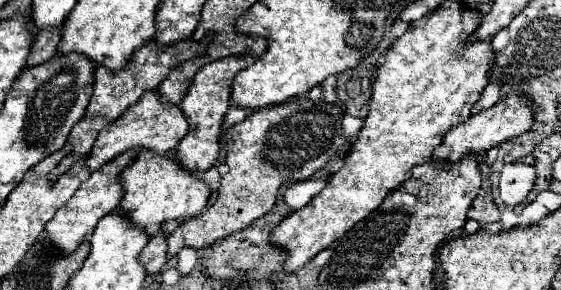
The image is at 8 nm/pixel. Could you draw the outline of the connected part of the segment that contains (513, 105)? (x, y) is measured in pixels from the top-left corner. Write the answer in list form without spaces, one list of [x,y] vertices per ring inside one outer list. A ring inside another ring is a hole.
[[[519,95],[507,97],[507,99],[499,101],[499,103],[495,103],[493,107],[489,107],[487,111],[481,111],[481,113],[477,113],[477,115],[471,115],[471,117],[469,117],[465,123],[461,123],[459,127],[453,127],[453,129],[445,135],[441,147],[435,149],[431,161],[443,163],[443,165],[445,165],[445,163],[447,163],[447,165],[459,163],[465,155],[485,153],[485,151],[489,151],[491,147],[497,147],[497,145],[501,145],[503,141],[507,141],[507,139],[511,139],[511,137],[523,135],[523,133],[531,127],[531,123],[533,123],[531,103],[527,103],[527,99],[519,99]]]

